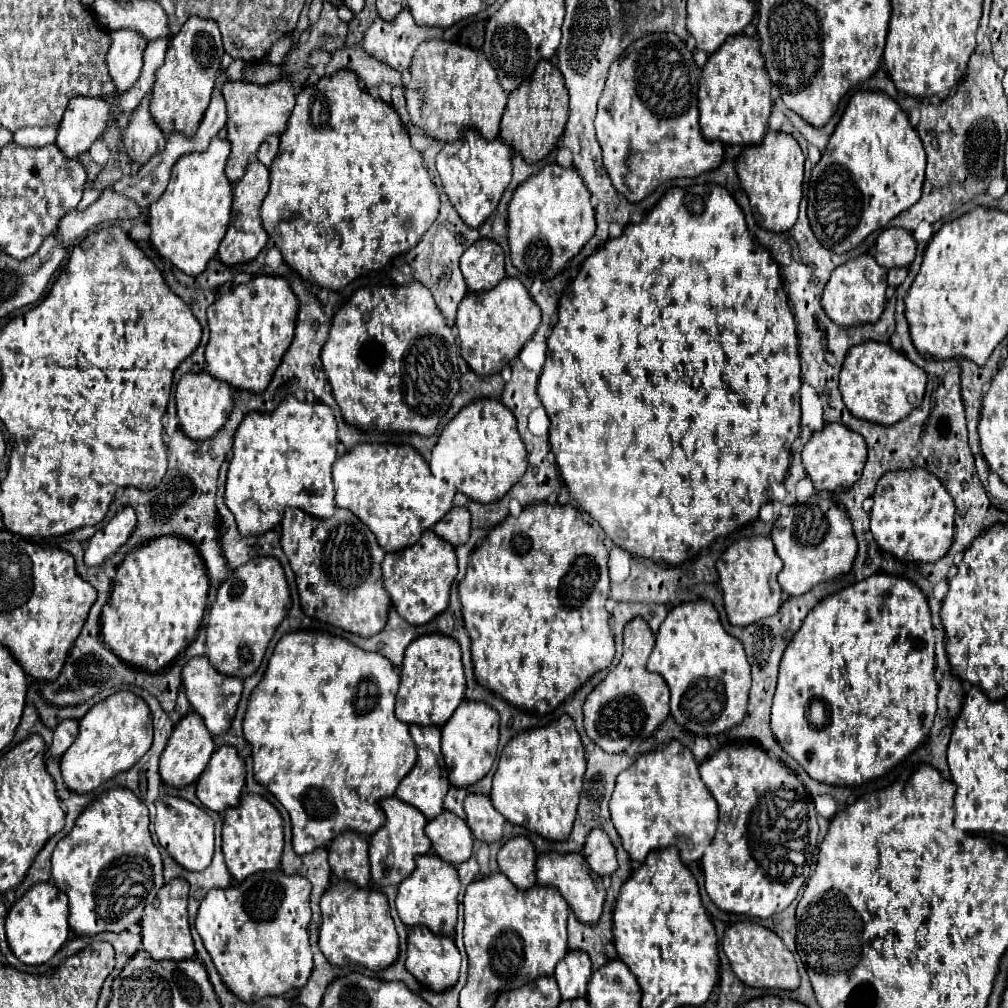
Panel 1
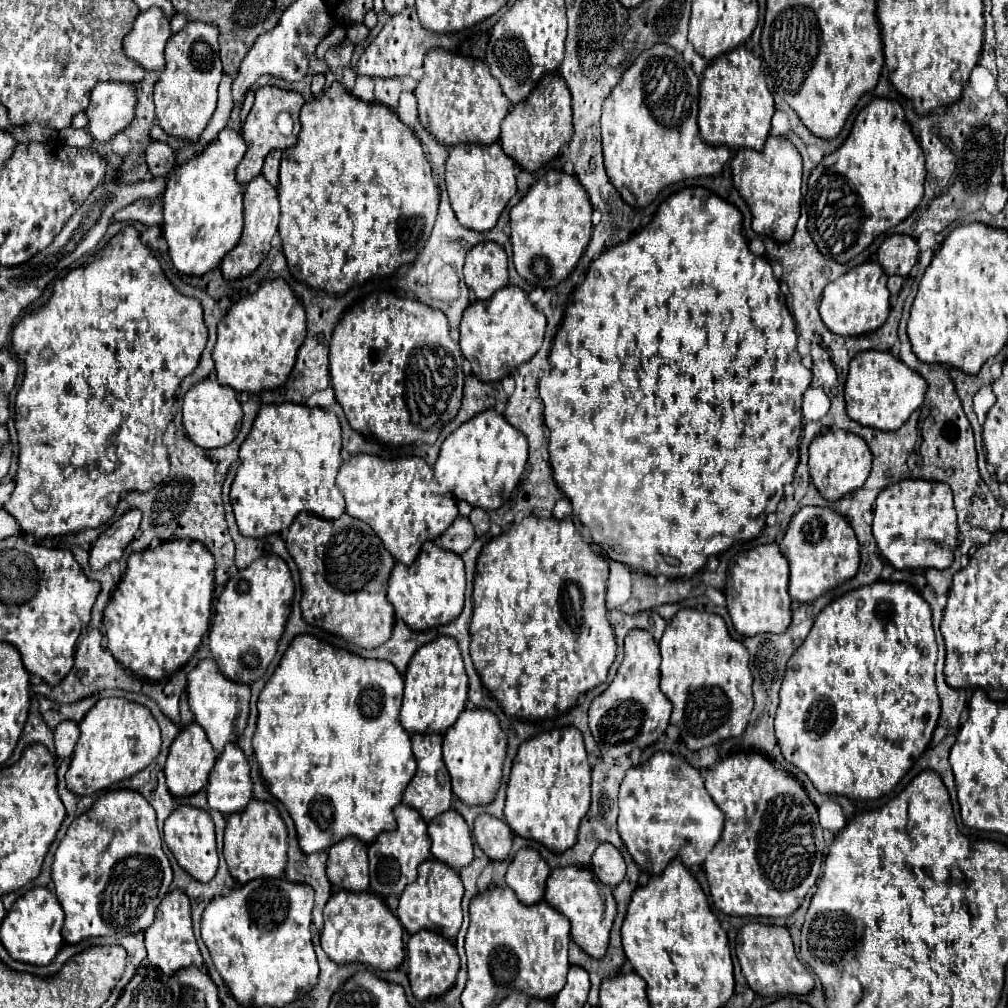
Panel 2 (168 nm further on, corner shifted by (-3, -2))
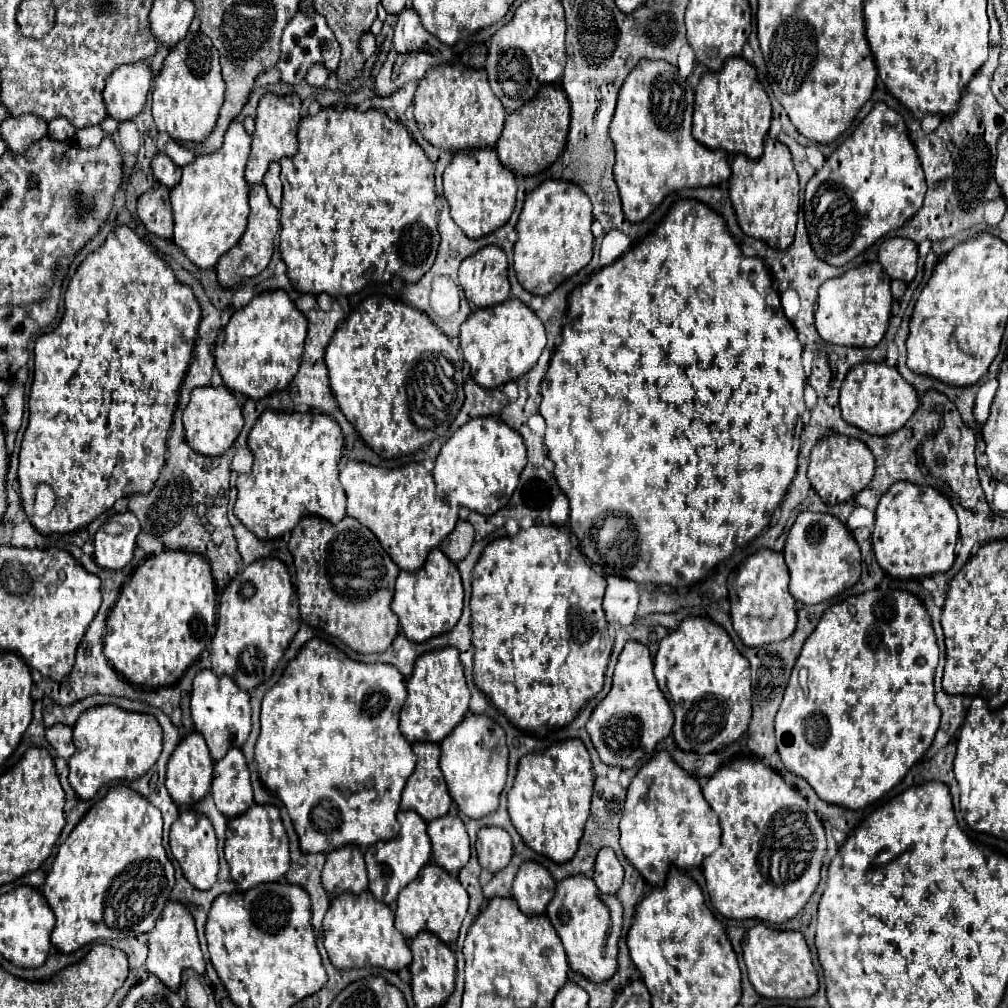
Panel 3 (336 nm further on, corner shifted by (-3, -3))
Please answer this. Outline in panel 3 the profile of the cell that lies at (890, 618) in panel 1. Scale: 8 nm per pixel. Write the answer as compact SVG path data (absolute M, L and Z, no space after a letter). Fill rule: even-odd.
M876 588L876 590L868 590L864 594L858 594L858 596L850 596L844 602L830 606L824 612L822 620L818 622L818 628L808 636L808 640L794 664L790 682L784 692L784 700L776 714L776 744L778 744L778 754L784 762L784 766L790 772L802 776L822 800L850 808L850 810L866 808L872 802L876 802L878 798L882 798L890 788L894 788L906 776L906 772L912 768L912 764L916 764L924 756L924 752L928 750L928 746L934 740L934 734L940 724L940 708L934 702L936 664L938 664L938 644L936 644L936 636L932 630L932 622L930 622L930 616L928 616L924 604L914 594L910 594L906 590L882 592ZM800 670L808 672L806 680L800 678Z

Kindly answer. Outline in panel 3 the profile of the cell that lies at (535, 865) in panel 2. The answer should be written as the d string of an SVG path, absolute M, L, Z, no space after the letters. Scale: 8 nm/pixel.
M526 860L514 878L512 898L518 902L522 912L542 914L554 896L554 884L552 874L542 864Z

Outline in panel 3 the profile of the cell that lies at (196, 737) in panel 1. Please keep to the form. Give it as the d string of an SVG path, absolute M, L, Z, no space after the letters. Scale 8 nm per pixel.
M198 732L184 736L168 760L166 788L170 798L180 806L202 800L210 792L212 766L214 760L204 738Z

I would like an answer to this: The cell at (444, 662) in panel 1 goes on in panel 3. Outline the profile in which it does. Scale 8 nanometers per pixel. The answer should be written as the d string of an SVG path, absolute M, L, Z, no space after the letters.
M452 646L422 654L414 664L414 672L406 682L406 688L408 698L400 712L400 732L408 742L442 742L468 710L470 692L464 678L464 666L460 662L460 652Z

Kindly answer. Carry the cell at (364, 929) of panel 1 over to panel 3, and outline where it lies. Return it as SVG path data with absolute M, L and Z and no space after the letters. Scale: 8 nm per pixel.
M370 890L362 894L344 892L332 900L324 920L324 948L336 968L364 968L370 964L398 972L412 962L408 942L394 926L394 912L374 900Z

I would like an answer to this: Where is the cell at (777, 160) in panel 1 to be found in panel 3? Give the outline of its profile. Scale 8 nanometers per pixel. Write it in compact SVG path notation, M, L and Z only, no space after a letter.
M766 140L764 154L752 160L744 154L734 156L730 176L730 200L738 216L738 224L746 236L760 238L768 246L786 250L794 240L796 214L800 208L798 174L792 164L792 156L786 144L778 140Z

